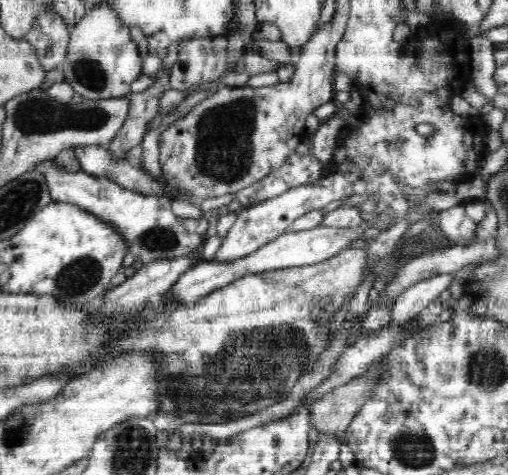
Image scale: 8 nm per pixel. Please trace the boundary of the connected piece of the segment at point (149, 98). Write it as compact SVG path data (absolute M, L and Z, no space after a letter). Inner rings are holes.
M163 66L155 76L155 82L145 91L130 95L127 119L117 135L105 145L119 161L127 160L127 153L142 143L151 120L159 115L159 99L165 93L165 85L170 83L171 69Z

